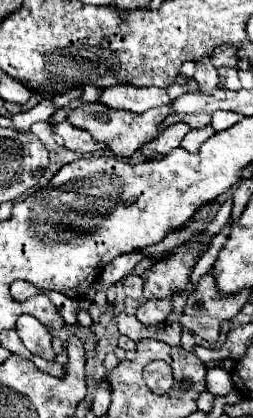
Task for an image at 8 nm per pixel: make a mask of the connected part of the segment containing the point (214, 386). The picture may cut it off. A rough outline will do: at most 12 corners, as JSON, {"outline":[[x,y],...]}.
{"outline":[[223,368],[207,370],[207,392],[227,396],[231,376]]}

